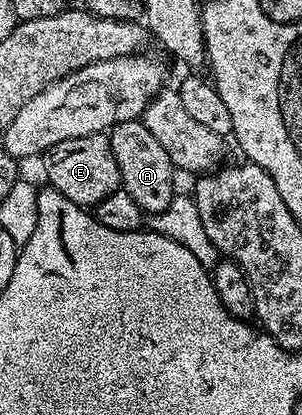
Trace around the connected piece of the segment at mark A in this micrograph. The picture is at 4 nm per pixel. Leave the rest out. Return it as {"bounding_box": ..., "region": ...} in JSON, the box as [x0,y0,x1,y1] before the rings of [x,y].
{"bounding_box":[108,120,176,214],"region":[[[142,120],[125,121],[115,125],[108,133],[112,155],[116,155],[116,167],[120,167],[121,188],[136,199],[143,214],[162,213],[176,196],[174,191],[174,164],[168,159],[168,151],[152,136],[152,131]]]}

